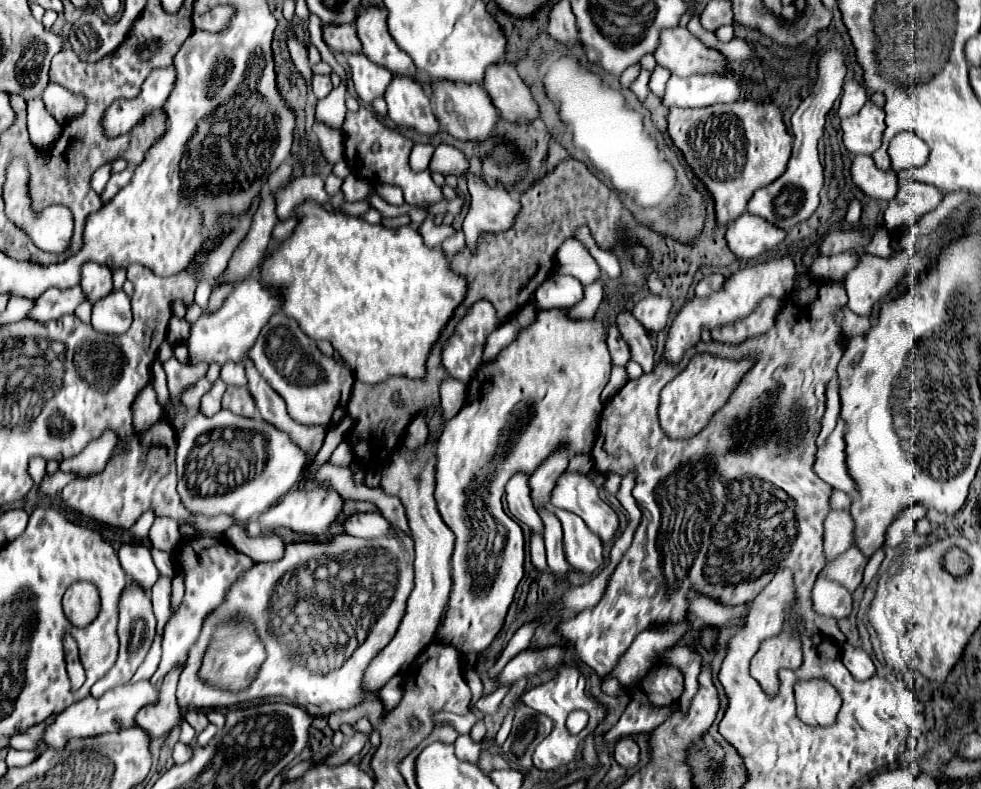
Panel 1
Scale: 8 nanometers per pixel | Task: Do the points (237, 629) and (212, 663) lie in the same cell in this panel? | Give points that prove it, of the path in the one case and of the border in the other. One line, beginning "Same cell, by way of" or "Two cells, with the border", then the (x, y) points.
Same cell, by way of (225, 649)

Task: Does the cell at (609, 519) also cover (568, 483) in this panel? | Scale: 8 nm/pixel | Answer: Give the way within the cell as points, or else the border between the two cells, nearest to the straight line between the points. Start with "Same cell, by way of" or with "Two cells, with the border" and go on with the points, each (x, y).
Same cell, by way of (609, 518), (591, 511), (582, 480)

